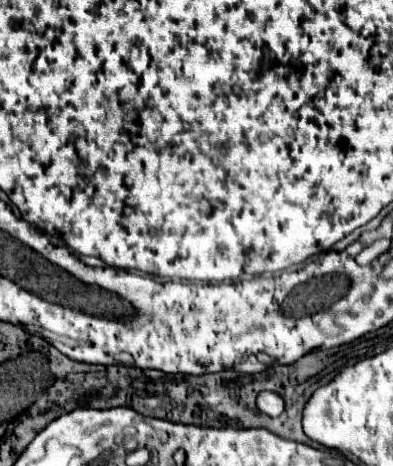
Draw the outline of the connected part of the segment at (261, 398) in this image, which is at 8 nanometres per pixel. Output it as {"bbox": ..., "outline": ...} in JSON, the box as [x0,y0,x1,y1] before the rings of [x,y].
{"bbox":[257,391,283,417],"outline":[[[261,391],[257,395],[257,407],[261,413],[265,413],[269,417],[279,417],[283,413],[283,399],[277,393]]]}

